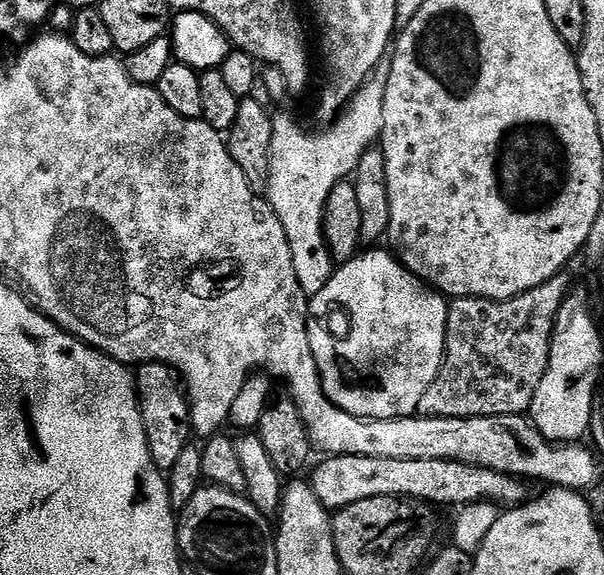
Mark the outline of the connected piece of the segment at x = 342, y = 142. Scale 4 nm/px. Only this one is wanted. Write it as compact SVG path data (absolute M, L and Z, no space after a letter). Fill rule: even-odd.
M385 57L375 70L371 78L363 82L363 86L343 108L341 114L330 125L324 126L323 131L306 131L295 119L287 115L276 114L271 120L273 125L273 141L271 142L271 176L267 182L265 198L277 213L281 225L285 229L285 237L289 237L289 250L293 253L293 269L297 269L297 281L301 281L301 289L310 296L321 293L331 279L333 260L327 242L323 239L323 210L329 193L340 181L346 180L359 164L360 157L383 134L383 98L387 74L391 68L390 58Z

